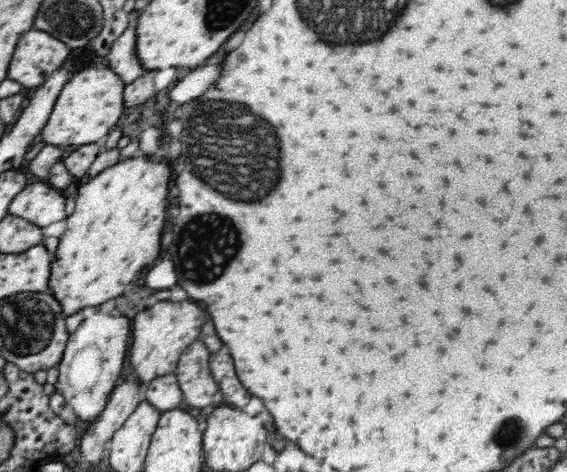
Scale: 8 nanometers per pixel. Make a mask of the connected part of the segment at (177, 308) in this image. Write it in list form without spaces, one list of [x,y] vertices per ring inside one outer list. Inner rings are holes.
[[[161,301],[155,307],[141,311],[133,319],[133,343],[129,363],[135,369],[134,378],[144,387],[156,377],[161,377],[176,371],[177,363],[185,349],[192,345],[201,333],[201,325],[207,321],[205,305],[195,301]]]

